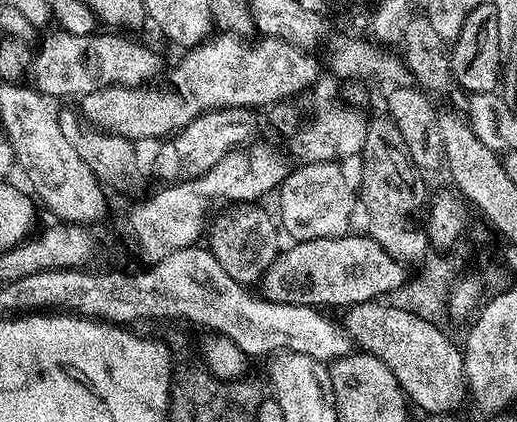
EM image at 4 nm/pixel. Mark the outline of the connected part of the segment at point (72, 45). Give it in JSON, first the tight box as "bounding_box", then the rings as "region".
{"bounding_box":[30,28,163,100],"region":[[[51,28],[46,31],[43,39],[40,37],[39,51],[34,51],[33,61],[30,67],[30,77],[35,77],[33,86],[40,94],[44,94],[51,100],[56,98],[75,98],[81,100],[87,94],[101,92],[101,88],[110,86],[142,86],[156,81],[155,78],[163,70],[163,58],[155,50],[147,46],[141,46],[137,42],[129,42],[128,37],[117,32],[96,32],[85,36],[73,36],[69,32],[58,28]]]}

